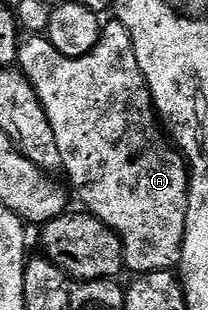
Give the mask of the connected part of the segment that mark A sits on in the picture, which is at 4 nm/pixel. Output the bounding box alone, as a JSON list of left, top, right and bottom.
[17,21,190,275]

